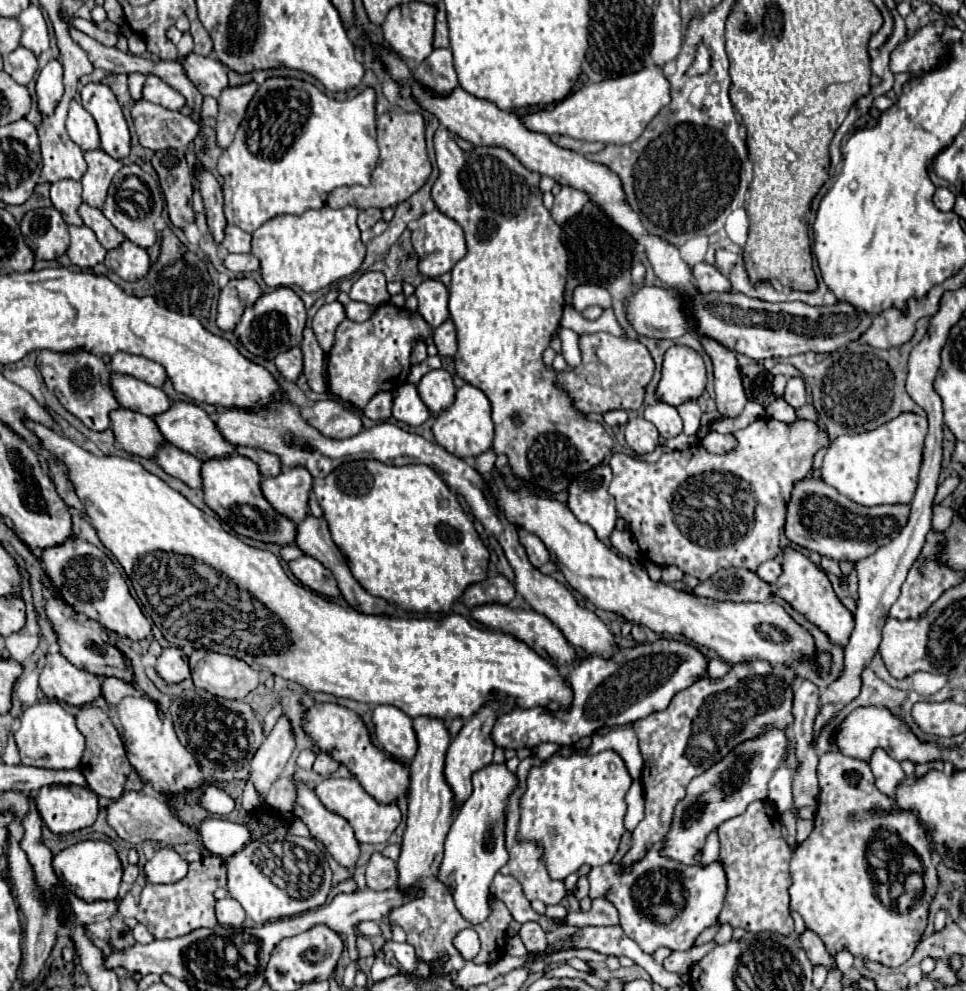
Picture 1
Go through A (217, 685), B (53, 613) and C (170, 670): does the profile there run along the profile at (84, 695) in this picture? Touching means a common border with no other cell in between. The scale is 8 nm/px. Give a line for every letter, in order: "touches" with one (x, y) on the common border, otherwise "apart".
A: apart
B: touches (78, 667)
C: apart

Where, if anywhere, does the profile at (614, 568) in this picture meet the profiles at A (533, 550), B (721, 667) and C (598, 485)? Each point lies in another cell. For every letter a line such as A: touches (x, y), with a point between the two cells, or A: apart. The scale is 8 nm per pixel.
A: touches (540, 541)
B: touches (724, 660)
C: touches (584, 523)

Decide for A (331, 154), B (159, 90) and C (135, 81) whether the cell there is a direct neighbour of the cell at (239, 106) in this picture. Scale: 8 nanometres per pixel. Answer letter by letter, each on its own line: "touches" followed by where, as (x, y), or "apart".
A: touches (248, 106)
B: apart
C: apart

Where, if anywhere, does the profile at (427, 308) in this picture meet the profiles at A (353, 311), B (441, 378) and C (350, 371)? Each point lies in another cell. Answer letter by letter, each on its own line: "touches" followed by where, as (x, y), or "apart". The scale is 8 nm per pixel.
A: apart
B: apart
C: touches (425, 319)

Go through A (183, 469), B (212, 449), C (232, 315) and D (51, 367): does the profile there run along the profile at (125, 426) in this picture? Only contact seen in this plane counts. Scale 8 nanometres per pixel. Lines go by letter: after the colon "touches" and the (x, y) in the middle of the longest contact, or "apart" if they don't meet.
A: touches (155, 448)
B: touches (158, 428)
C: apart
D: touches (110, 414)

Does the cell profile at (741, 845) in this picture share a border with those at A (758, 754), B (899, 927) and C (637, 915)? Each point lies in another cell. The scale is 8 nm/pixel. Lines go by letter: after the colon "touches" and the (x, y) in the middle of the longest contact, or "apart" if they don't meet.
A: touches (742, 812)
B: touches (790, 880)
C: touches (726, 888)

